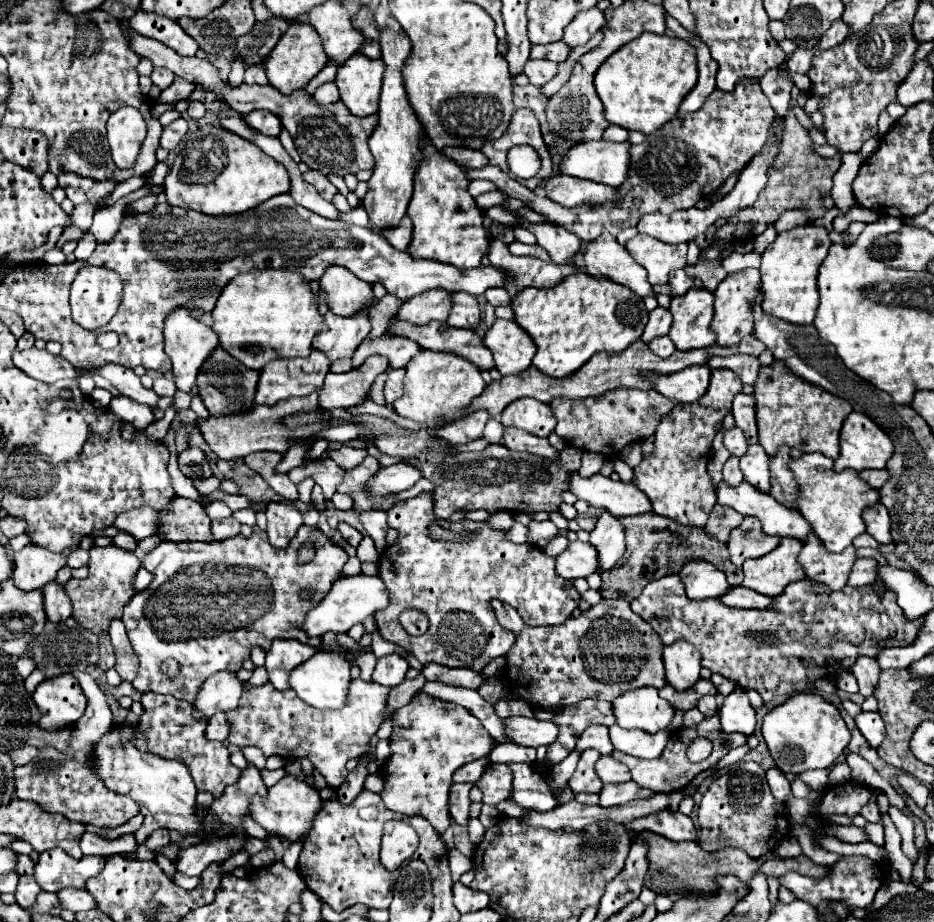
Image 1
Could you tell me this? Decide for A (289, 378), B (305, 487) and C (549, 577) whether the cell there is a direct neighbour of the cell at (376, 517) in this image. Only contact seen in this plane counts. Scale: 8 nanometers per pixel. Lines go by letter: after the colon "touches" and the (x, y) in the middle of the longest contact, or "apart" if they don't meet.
A: apart
B: apart
C: touches (387, 519)

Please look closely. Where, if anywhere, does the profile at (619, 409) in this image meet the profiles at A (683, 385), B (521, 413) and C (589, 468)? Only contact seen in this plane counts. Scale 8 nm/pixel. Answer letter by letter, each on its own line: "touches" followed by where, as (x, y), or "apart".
A: touches (667, 396)
B: touches (554, 417)
C: touches (596, 451)

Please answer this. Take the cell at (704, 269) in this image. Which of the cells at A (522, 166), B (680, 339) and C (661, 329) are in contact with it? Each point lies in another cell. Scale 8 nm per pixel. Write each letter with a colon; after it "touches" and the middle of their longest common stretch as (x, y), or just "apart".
A: apart
B: touches (707, 289)
C: apart

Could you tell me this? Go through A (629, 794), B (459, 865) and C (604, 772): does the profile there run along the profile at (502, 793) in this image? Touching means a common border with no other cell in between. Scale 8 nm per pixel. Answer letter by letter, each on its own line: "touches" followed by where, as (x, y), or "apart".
A: apart
B: apart
C: apart

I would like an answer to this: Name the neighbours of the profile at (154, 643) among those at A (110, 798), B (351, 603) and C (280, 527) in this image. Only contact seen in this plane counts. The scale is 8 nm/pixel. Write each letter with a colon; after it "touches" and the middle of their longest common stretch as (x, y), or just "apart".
A: apart
B: touches (312, 608)
C: touches (287, 545)

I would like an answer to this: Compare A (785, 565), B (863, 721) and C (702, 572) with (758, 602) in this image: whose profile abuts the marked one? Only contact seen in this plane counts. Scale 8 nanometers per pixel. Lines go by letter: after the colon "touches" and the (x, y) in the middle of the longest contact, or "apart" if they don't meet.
A: touches (756, 591)
B: apart
C: touches (725, 593)

